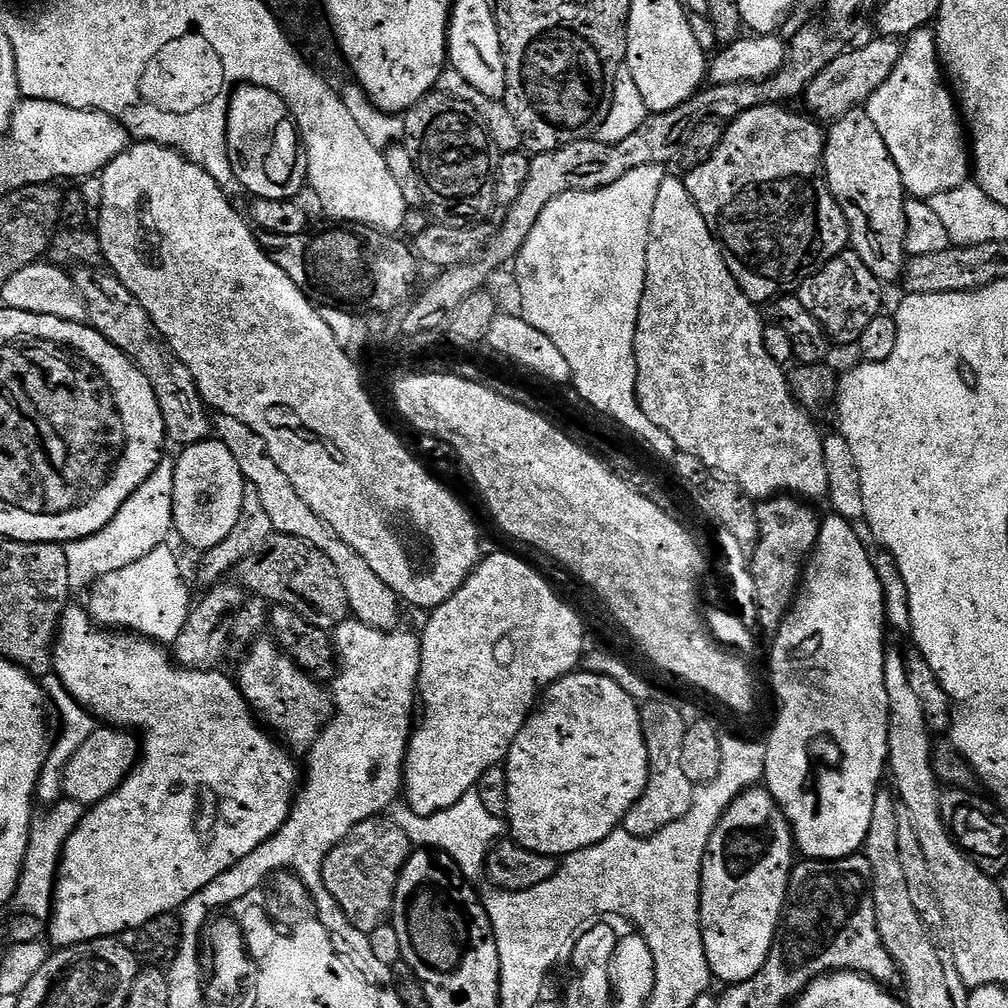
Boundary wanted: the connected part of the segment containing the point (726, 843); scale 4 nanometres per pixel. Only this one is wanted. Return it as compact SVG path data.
M757 786L742 793L739 798L725 810L724 817L718 822L714 834L708 843L708 854L704 858L704 869L700 875L700 929L702 930L702 942L706 950L706 962L710 966L713 977L721 980L721 985L731 986L741 984L758 974L766 962L766 958L772 949L772 943L776 941L776 930L780 927L780 917L784 915L784 905L788 899L788 880L792 877L794 867L794 841L792 838L792 827L784 816L784 811L776 804L776 799L768 793L767 787Z

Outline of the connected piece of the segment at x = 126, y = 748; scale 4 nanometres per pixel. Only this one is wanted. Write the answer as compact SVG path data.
M112 726L96 727L64 768L64 796L71 803L85 806L102 802L120 789L120 783L132 773L141 755L142 744L135 731L117 730Z

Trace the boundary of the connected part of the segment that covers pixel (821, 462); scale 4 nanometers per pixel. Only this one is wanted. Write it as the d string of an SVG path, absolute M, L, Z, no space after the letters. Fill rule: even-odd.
M665 175L662 186L658 186L658 198L654 201L654 214L650 218L650 234L646 246L646 286L642 294L642 302L638 310L638 322L634 334L634 354L637 360L637 400L646 417L654 425L664 430L674 438L679 451L696 456L704 464L705 469L717 468L721 477L731 478L736 487L745 496L759 502L769 498L787 494L792 498L799 498L804 502L812 500L823 501L828 495L828 482L826 480L826 454L824 453L824 436L816 429L816 424L811 420L809 409L805 408L792 391L789 373L785 365L774 362L770 354L766 354L766 342L762 342L765 321L757 305L738 286L734 274L730 274L730 266L726 266L720 241L710 230L706 218L698 210L694 198L690 198L688 188L683 179L678 175Z

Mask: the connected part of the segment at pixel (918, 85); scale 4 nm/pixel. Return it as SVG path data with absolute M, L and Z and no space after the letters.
M931 27L919 28L903 41L890 78L874 90L866 111L870 122L878 126L890 158L894 158L894 166L902 174L904 191L909 197L931 198L969 183L970 144L956 97L942 79L936 34Z

